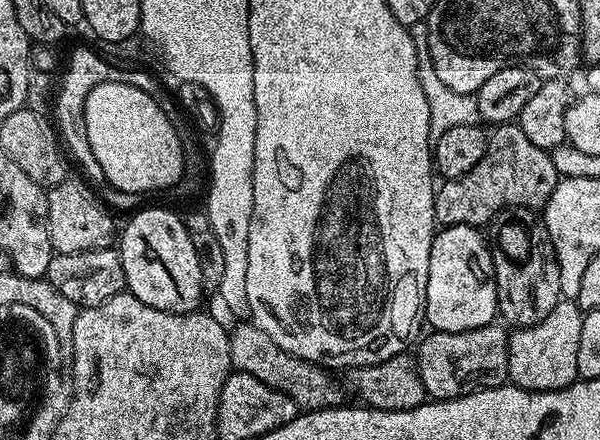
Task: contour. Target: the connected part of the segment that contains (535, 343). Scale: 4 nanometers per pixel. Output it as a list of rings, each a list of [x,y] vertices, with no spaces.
[[[562,299],[543,321],[513,330],[508,338],[508,378],[526,390],[560,390],[578,379],[578,344],[583,313],[570,299]]]

